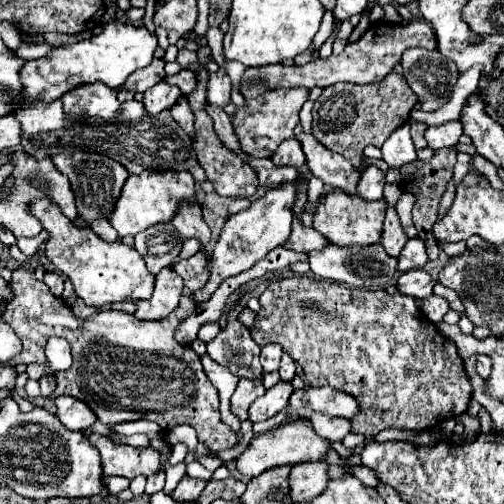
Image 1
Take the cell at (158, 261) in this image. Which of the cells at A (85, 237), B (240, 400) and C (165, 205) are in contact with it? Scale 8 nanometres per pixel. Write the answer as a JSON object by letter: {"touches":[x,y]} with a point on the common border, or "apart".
{"A":{"touches":[142,259]},"B":"apart","C":{"touches":[149,227]}}

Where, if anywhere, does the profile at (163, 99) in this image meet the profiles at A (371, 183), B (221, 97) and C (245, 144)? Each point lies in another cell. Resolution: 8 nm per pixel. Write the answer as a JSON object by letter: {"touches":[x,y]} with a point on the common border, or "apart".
{"A":"apart","B":"apart","C":"apart"}

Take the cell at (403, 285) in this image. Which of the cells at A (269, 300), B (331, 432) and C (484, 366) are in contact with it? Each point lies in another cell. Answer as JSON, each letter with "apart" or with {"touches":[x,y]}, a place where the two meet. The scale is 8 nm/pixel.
{"A":{"touches":[406,295]},"B":"apart","C":"apart"}

